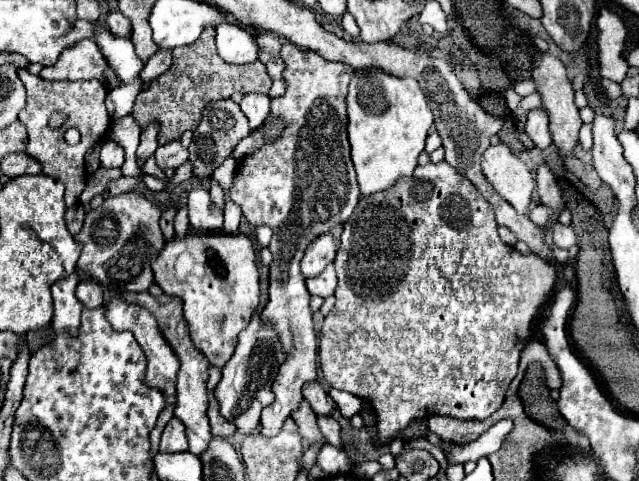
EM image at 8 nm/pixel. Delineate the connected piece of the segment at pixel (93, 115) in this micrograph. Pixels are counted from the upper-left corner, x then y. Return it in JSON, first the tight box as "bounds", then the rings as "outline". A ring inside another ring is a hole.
{"bounds":[18,66,112,206],"outline":[[[26,66],[18,70],[18,76],[24,82],[26,92],[28,92],[26,108],[18,114],[18,120],[28,130],[26,154],[30,154],[32,158],[42,162],[44,174],[58,178],[64,184],[66,206],[74,206],[86,186],[84,184],[84,178],[86,178],[84,154],[88,152],[90,146],[94,146],[98,140],[102,140],[106,136],[106,132],[110,130],[110,124],[112,124],[112,118],[108,116],[108,110],[104,106],[104,98],[106,98],[104,82],[100,82],[100,80],[86,80],[86,82],[72,82],[72,84],[48,82],[48,80],[42,80],[40,76],[32,76]],[[52,114],[64,114],[66,120],[60,128],[48,126]],[[68,128],[76,128],[80,132],[80,142],[74,146],[66,144],[66,140],[62,138]]]}

